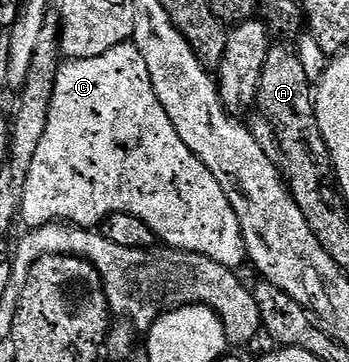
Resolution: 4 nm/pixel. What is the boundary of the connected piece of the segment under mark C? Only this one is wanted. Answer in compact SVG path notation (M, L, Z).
M133 41L116 45L116 49L108 49L108 53L100 53L100 57L66 59L61 62L48 109L47 129L44 130L44 137L37 146L36 155L32 159L31 169L28 171L24 185L20 219L21 222L26 222L27 228L43 227L49 223L64 223L94 229L102 224L110 214L135 215L148 225L148 229L153 231L165 246L173 247L175 251L200 253L231 269L238 269L242 262L244 264L247 262L246 242L242 236L240 221L236 217L224 189L220 189L220 181L216 181L216 177L212 177L210 170L195 157L192 149L188 149L188 145L184 145L184 141L180 141L180 133L176 133L172 121L168 121L168 113L164 113L164 105L160 105L160 101L156 97L156 89L152 89L152 76L148 74L148 65L144 62L144 56L140 53L140 49L136 49Z

